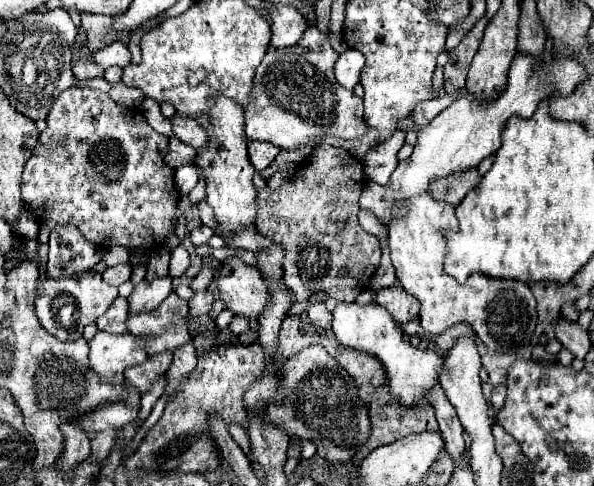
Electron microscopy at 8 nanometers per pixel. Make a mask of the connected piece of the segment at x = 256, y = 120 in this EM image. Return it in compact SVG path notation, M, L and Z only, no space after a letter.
M308 28L298 44L288 48L270 48L256 68L254 86L250 92L250 102L244 108L244 132L248 140L264 140L272 142L278 148L296 150L306 144L310 138L318 138L322 134L332 134L338 138L362 138L366 132L364 106L362 100L352 92L342 88L334 80L334 62L338 60L338 52L330 46L326 34L318 28Z

